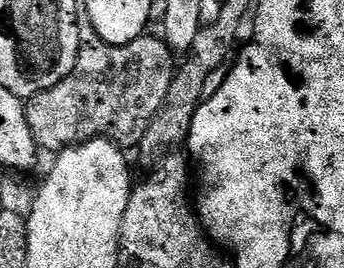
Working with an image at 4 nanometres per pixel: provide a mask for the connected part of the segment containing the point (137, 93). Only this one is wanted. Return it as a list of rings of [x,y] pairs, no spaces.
[[[84,23],[79,26],[78,35],[80,37],[80,49],[78,51],[78,61],[74,66],[74,70],[72,70],[63,81],[56,83],[56,87],[52,87],[43,93],[38,93],[35,97],[29,98],[29,100],[25,102],[26,119],[28,121],[28,127],[34,136],[34,142],[38,144],[39,150],[42,151],[46,151],[46,149],[58,151],[63,147],[81,145],[83,141],[90,141],[93,137],[108,137],[111,141],[122,147],[127,147],[126,145],[130,144],[130,146],[133,146],[135,142],[144,135],[145,129],[149,125],[149,121],[156,115],[157,109],[162,105],[165,99],[165,93],[171,86],[171,81],[174,76],[174,63],[172,65],[170,59],[170,57],[172,57],[172,51],[163,38],[160,38],[159,36],[152,37],[152,34],[150,33],[142,34],[142,36],[133,40],[132,43],[124,45],[107,45],[105,41],[100,39],[98,33],[95,32],[88,23]]]

